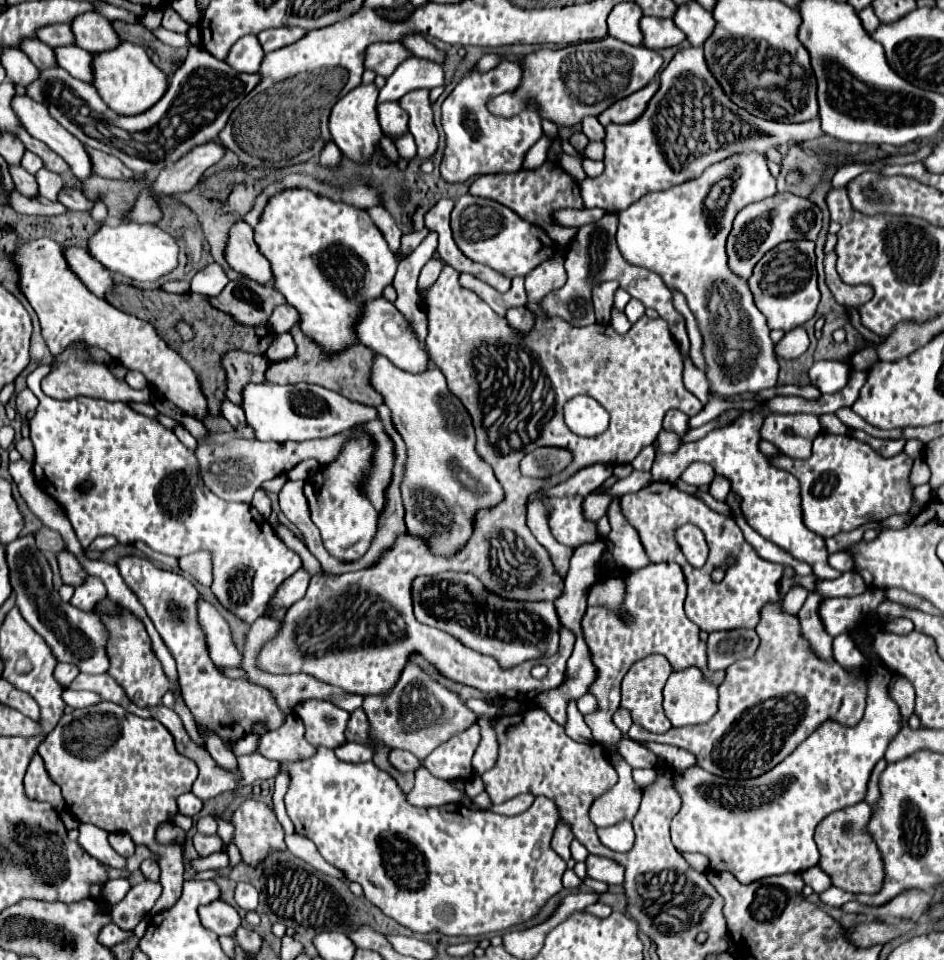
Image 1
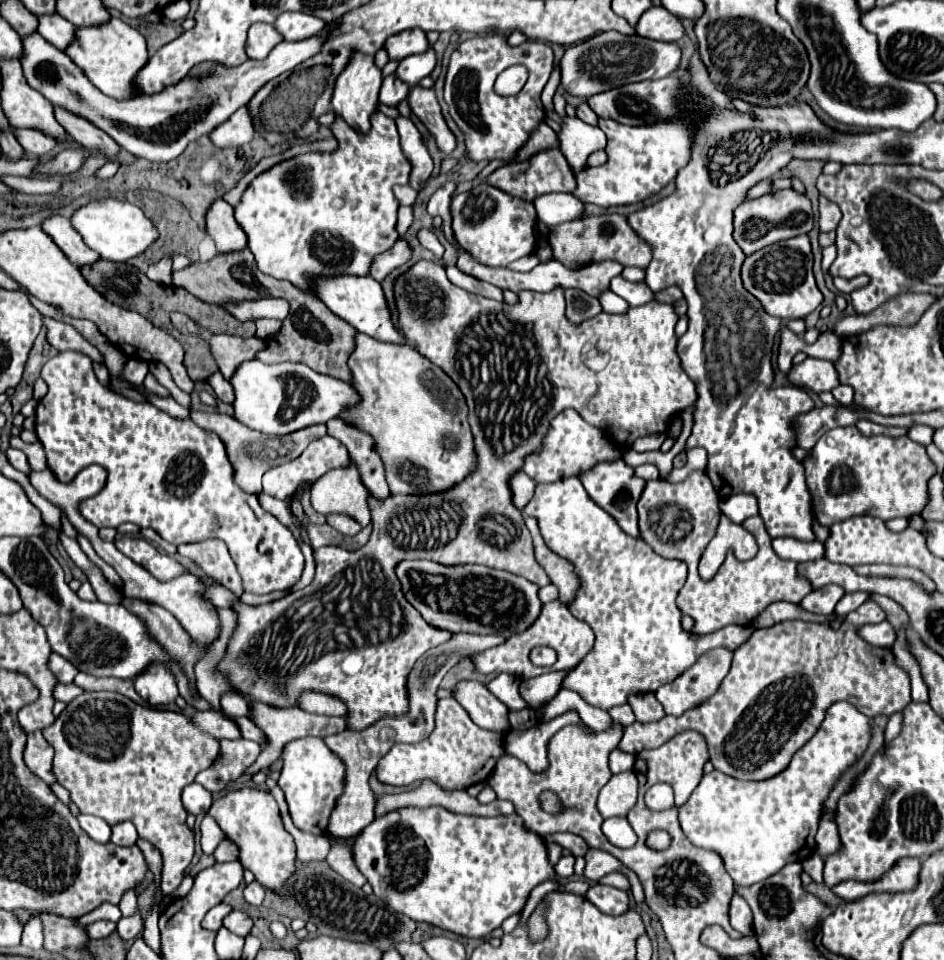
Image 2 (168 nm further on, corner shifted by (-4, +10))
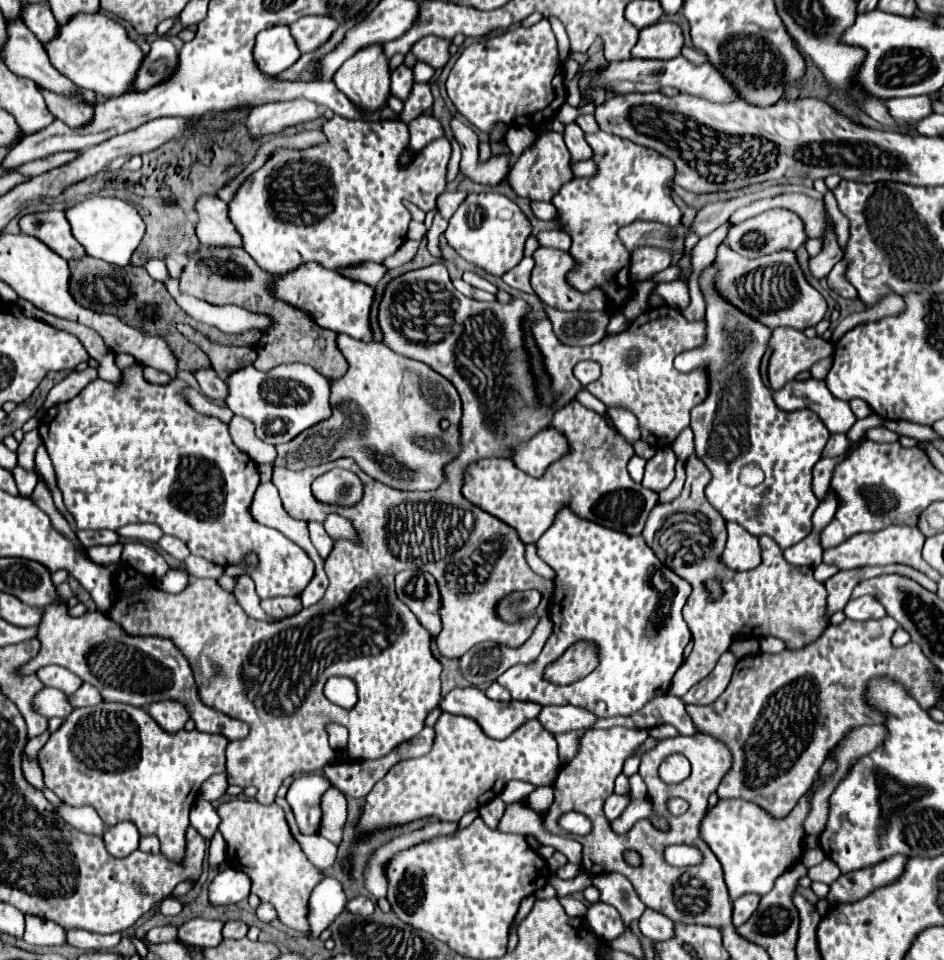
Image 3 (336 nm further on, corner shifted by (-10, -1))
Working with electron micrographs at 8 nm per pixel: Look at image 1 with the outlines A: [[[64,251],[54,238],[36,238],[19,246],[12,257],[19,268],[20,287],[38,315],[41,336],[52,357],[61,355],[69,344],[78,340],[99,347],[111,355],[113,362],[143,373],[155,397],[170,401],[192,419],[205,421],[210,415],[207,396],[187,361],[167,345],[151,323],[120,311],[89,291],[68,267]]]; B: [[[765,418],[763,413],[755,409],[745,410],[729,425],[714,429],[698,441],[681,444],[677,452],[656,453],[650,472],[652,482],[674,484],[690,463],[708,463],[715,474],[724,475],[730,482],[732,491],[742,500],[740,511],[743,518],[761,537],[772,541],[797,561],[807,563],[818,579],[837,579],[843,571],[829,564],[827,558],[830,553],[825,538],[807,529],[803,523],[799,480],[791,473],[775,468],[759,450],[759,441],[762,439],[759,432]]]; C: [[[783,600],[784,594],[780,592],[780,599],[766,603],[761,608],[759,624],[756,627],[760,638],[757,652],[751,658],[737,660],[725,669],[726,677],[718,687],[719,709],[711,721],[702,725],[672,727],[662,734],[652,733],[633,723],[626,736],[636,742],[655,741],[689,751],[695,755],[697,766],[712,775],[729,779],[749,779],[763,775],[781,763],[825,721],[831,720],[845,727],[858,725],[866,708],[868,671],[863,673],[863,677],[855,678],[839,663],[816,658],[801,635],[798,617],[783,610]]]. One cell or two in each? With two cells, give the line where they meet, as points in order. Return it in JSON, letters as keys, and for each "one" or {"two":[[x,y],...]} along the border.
{"A":"one","B":"one","C":"one"}

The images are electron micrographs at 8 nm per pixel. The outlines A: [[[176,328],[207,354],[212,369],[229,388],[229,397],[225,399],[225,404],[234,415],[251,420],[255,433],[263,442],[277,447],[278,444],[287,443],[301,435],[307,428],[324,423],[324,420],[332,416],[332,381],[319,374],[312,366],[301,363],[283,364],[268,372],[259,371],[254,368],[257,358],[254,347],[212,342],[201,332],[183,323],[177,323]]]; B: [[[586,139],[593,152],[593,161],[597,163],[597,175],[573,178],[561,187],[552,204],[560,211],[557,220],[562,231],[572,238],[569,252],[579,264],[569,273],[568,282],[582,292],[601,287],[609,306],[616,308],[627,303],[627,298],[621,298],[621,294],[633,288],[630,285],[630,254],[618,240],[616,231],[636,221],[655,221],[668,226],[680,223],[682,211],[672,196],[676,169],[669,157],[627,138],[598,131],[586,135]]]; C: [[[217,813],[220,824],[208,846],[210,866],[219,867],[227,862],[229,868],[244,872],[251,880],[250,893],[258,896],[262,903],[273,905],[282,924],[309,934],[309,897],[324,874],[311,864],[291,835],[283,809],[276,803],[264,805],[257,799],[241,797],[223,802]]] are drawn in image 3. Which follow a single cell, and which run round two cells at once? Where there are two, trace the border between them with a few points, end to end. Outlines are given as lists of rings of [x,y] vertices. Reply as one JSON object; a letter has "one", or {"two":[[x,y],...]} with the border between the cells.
{"A":{"two":[[253,365],[249,364],[241,367],[227,379],[227,382]]},"B":"one","C":{"two":[[218,828],[226,843],[224,861]]}}

